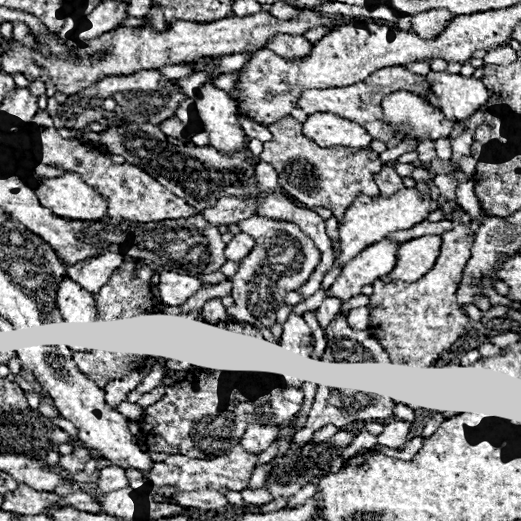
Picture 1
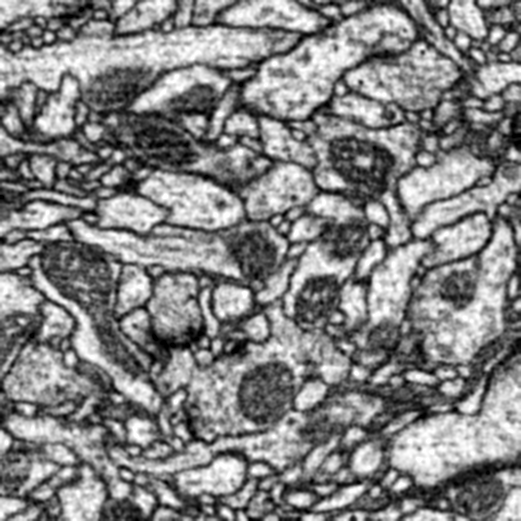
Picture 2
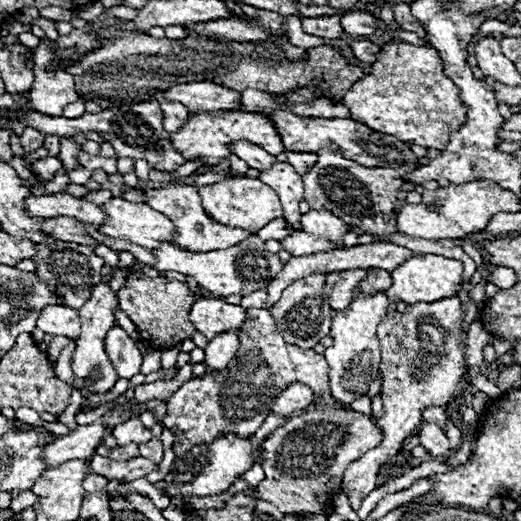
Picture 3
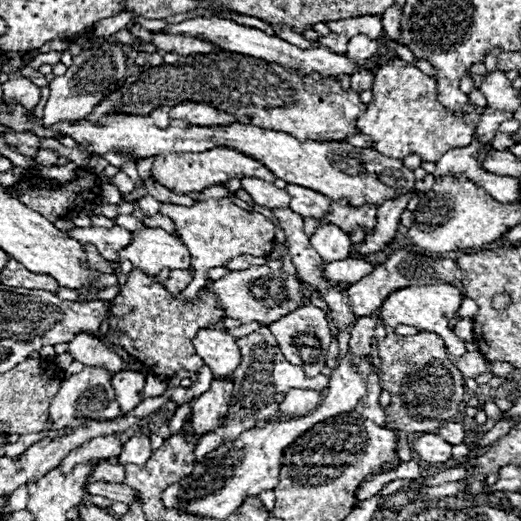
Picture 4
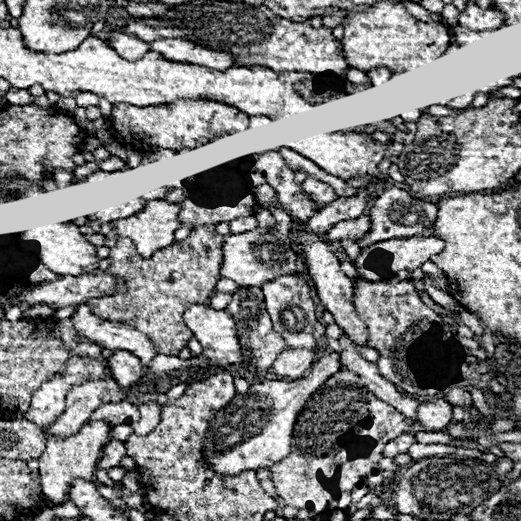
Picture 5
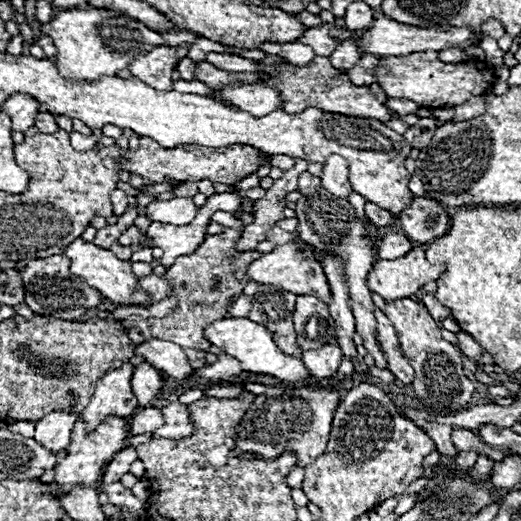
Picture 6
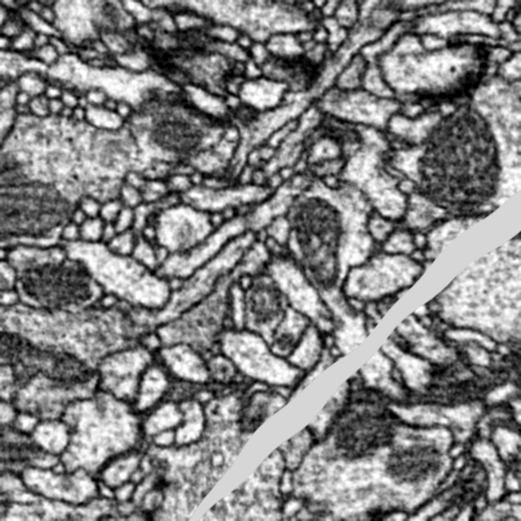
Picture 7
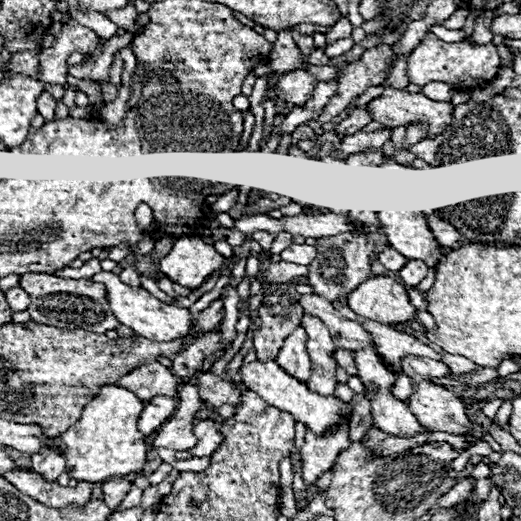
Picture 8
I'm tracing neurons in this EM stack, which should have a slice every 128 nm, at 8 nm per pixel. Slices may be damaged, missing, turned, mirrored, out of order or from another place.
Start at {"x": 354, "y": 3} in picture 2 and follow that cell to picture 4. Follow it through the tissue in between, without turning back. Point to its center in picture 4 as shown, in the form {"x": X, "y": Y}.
{"x": 361, "y": 81}

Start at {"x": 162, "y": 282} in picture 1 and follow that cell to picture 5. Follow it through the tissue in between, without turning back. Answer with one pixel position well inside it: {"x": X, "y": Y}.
{"x": 217, "y": 331}

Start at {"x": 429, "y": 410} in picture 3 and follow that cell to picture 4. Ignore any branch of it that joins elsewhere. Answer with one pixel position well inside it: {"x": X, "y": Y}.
{"x": 453, "y": 431}

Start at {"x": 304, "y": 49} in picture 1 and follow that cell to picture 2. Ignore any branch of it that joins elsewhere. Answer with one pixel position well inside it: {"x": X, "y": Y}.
{"x": 278, "y": 10}

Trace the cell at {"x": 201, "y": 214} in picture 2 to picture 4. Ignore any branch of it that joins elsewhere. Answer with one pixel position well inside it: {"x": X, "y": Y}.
{"x": 236, "y": 265}

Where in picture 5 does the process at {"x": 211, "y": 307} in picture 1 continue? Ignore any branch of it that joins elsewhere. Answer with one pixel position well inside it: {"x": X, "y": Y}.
{"x": 170, "y": 462}

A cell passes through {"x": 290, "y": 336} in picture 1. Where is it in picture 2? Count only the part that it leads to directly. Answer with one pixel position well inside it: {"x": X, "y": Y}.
{"x": 352, "y": 301}

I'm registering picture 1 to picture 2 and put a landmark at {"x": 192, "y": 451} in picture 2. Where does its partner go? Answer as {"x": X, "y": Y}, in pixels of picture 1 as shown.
{"x": 141, "y": 473}

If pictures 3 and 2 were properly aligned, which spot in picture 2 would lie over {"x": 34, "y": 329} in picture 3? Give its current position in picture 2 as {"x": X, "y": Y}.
{"x": 57, "y": 324}

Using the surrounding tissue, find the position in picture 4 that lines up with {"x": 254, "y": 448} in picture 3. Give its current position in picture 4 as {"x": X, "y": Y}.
{"x": 253, "y": 466}

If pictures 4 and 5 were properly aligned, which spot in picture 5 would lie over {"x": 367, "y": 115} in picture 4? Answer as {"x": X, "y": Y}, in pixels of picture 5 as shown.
{"x": 337, "y": 41}

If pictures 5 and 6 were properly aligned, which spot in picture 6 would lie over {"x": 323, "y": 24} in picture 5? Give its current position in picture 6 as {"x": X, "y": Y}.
{"x": 345, "y": 65}

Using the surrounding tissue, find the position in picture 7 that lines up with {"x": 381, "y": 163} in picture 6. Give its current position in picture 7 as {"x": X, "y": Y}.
{"x": 365, "y": 161}

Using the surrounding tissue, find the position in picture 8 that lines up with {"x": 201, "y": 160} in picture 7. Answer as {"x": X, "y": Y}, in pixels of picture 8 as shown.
{"x": 207, "y": 187}

